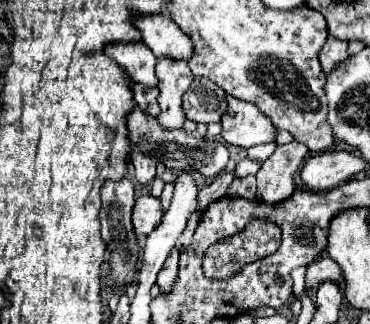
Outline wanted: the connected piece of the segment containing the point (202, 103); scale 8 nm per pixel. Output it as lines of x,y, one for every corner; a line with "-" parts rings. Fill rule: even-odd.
195,78
191,88
183,96
183,108
187,118
193,122
221,122
223,114
227,114
229,104
225,100
225,90
221,90
209,78

